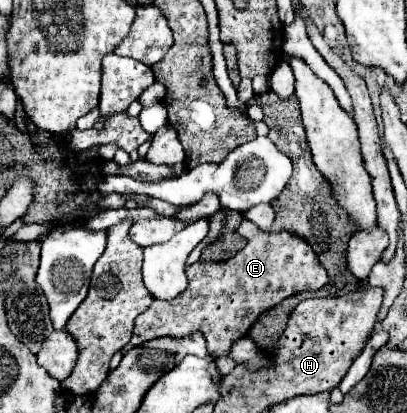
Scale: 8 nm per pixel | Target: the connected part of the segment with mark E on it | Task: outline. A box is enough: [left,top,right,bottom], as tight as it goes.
[123,220,329,358]

